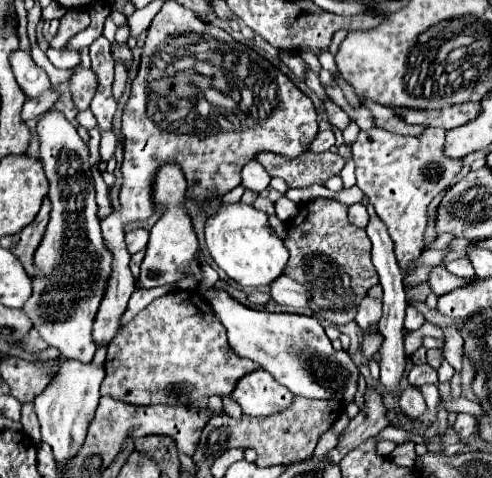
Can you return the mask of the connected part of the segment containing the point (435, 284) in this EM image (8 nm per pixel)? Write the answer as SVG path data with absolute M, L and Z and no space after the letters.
M435 267L431 271L431 279L429 279L429 285L431 285L431 291L439 297L439 295L445 295L447 291L453 291L455 287L463 287L471 283L469 279L461 279L461 277L455 277L451 275L445 267Z

